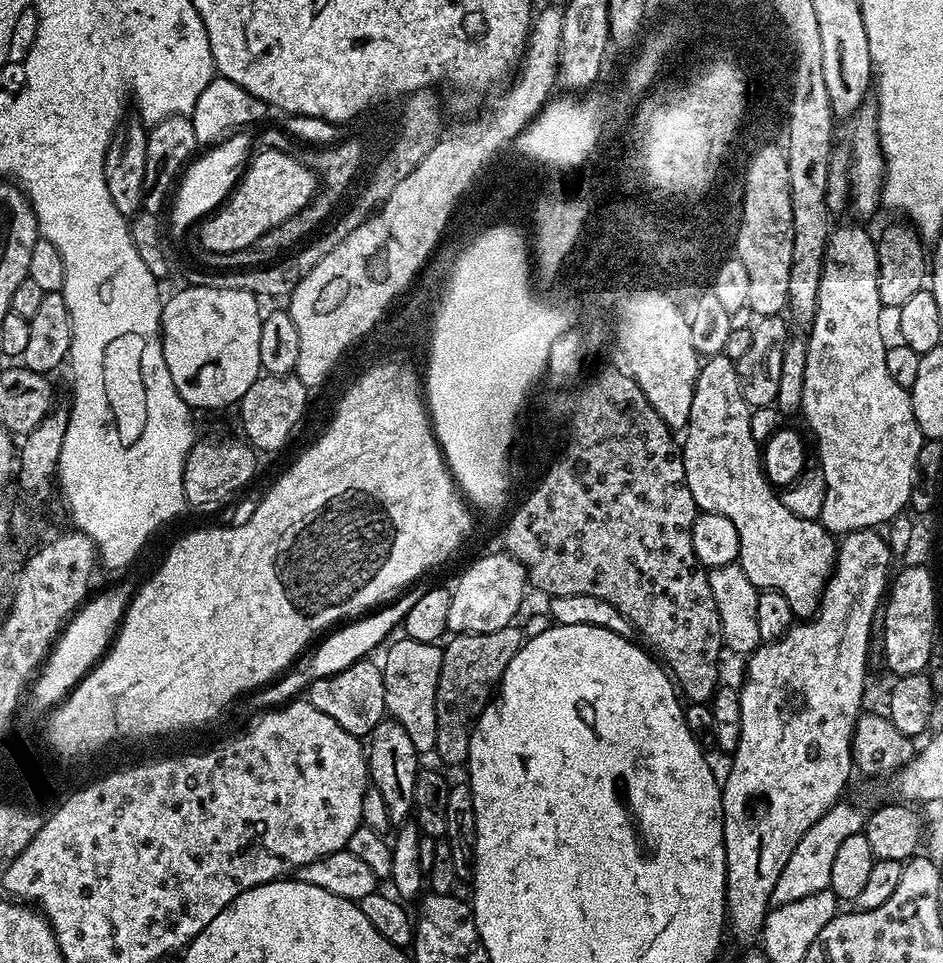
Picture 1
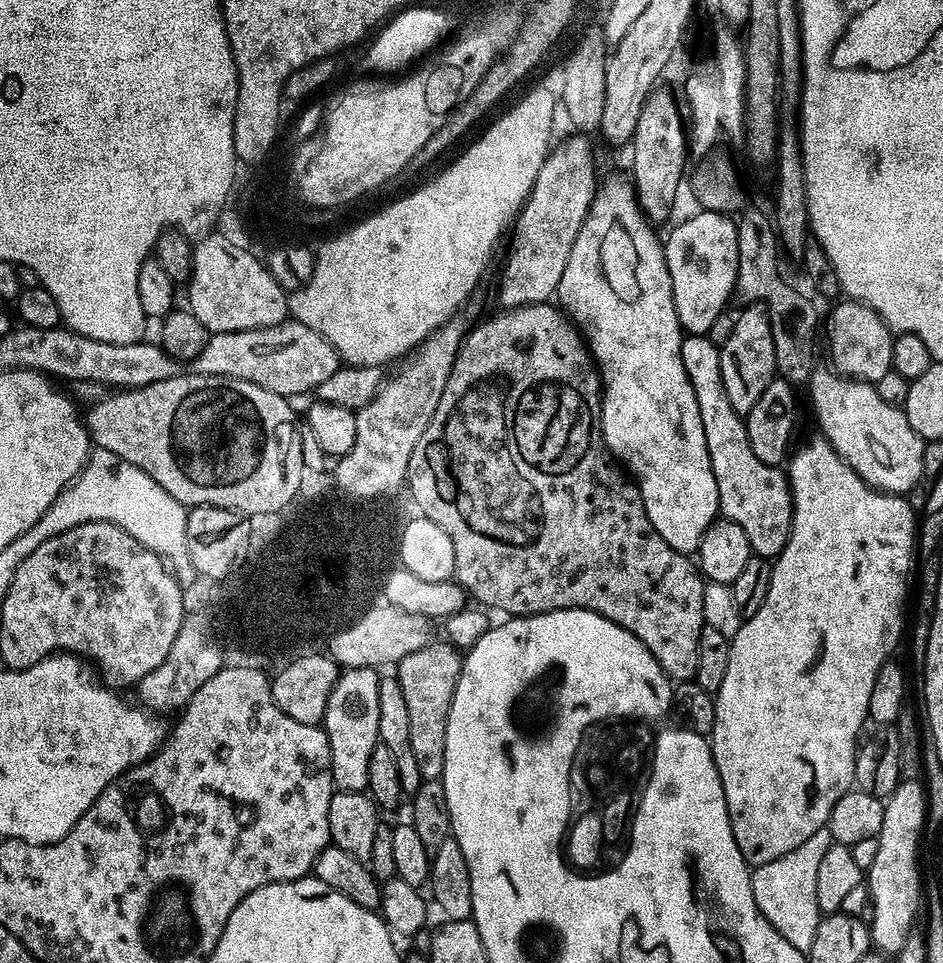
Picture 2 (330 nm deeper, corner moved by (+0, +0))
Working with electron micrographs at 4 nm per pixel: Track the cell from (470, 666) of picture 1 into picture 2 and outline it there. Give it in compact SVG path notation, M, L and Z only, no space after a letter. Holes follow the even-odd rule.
M449 642L427 644L422 650L414 650L414 654L406 654L406 658L402 658L400 663L395 665L394 675L398 686L402 686L406 710L410 713L410 751L414 754L414 763L418 765L421 781L440 780L443 777L446 762L446 722L463 665L464 657L461 649Z

